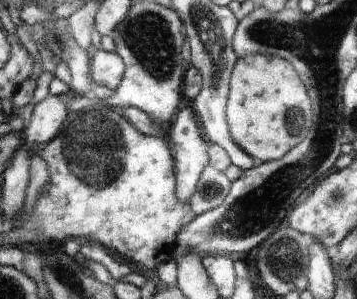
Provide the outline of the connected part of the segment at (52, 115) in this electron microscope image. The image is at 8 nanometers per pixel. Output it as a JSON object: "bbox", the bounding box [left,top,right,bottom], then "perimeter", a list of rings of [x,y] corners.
{"bbox":[24,96,69,147],"perimeter":[[[49,96],[36,104],[31,123],[24,130],[25,140],[39,143],[41,147],[49,145],[57,136],[67,114],[69,97]]]}

